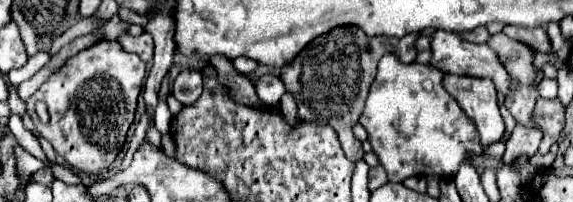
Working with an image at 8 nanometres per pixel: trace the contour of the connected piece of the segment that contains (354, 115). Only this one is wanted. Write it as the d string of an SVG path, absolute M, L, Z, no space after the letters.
M343 27L333 29L315 41L311 41L293 63L283 67L281 79L285 83L285 89L295 97L295 103L299 107L299 117L307 123L325 123L335 129L341 147L351 161L363 159L365 151L361 147L361 141L353 135L353 125L359 121L369 87L375 79L377 63L385 53L393 53L401 59L401 63L413 63L417 57L415 41L417 33L405 35L403 39L389 39L389 37L367 37L357 27Z

